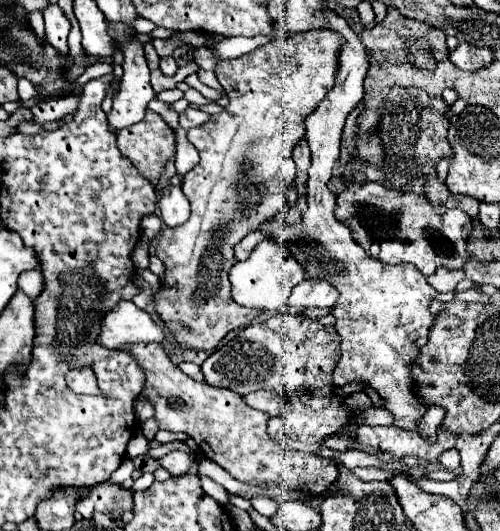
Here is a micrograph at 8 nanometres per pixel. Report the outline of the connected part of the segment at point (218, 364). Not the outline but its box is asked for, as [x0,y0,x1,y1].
[204,313,352,443]

